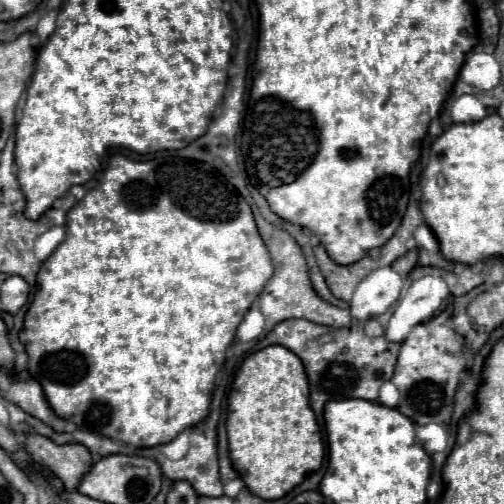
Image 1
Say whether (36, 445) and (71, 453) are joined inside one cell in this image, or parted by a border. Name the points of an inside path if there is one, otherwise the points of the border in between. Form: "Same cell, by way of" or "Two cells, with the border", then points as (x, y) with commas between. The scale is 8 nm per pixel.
Same cell, by way of (37, 443), (46, 445)

